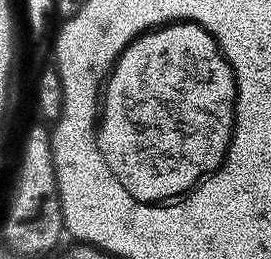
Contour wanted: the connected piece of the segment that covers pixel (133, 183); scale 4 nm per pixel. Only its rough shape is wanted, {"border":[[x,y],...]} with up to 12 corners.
{"border":[[162,24],[103,84],[97,145],[169,202],[219,168],[235,74],[206,28]]}

